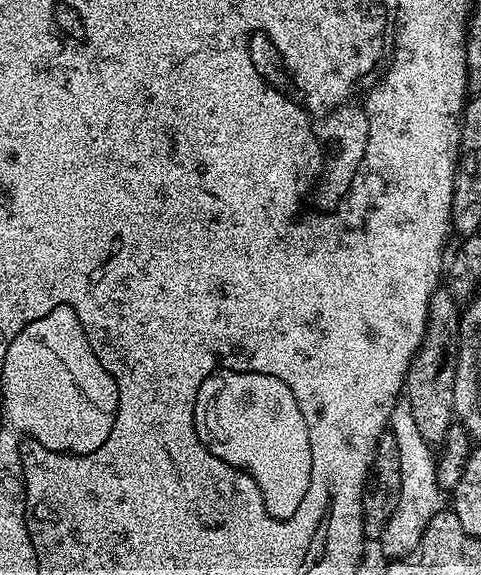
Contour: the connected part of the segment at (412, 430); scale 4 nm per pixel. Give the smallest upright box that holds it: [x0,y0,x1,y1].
[379,402,447,558]

